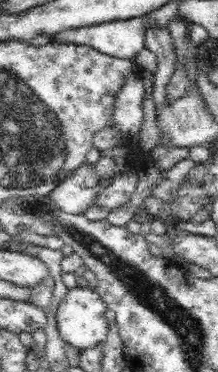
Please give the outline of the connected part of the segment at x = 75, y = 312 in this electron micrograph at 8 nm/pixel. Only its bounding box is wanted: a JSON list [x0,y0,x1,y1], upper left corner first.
[56,286,109,353]

